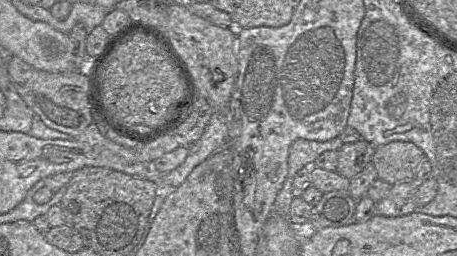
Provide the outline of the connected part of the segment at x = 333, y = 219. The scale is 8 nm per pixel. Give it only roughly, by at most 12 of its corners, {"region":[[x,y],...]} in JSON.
{"region":[[349,190],[323,193],[311,209],[316,230],[354,222]]}

